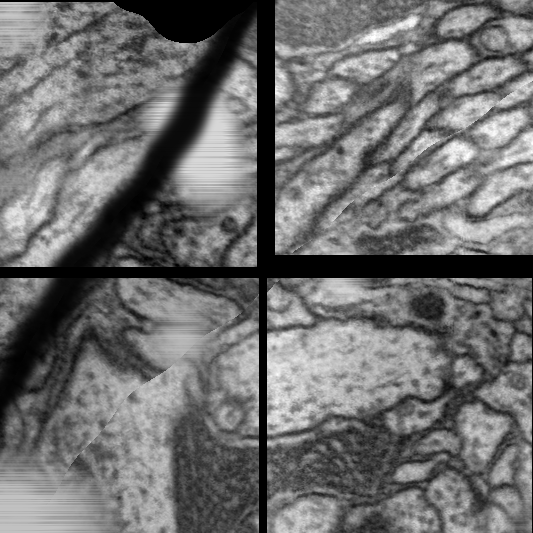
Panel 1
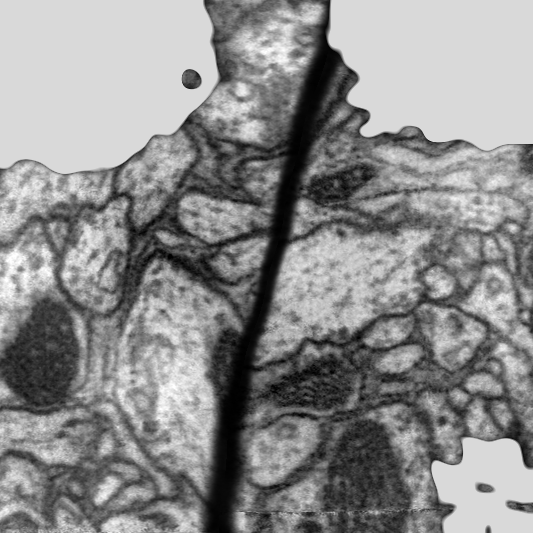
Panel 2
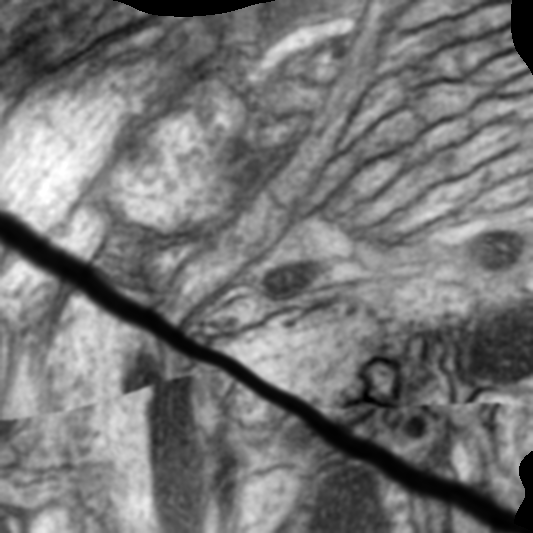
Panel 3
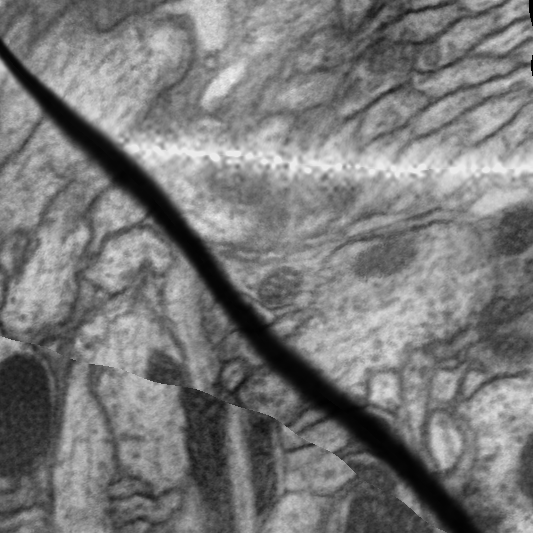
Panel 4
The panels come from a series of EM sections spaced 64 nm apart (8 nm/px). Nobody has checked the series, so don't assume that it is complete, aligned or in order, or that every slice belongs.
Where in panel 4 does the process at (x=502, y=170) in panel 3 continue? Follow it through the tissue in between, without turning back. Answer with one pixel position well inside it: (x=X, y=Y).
(x=531, y=121)

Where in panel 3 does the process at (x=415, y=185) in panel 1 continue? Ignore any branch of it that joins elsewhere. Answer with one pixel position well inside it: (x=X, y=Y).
(x=373, y=178)

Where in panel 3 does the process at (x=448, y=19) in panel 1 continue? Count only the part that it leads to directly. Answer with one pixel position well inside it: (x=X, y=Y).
(x=451, y=4)

